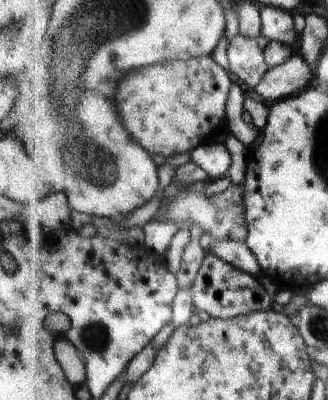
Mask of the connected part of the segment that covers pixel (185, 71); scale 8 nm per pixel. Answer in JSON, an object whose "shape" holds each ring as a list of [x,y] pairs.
{"shape":[[[213,56],[188,61],[160,61],[122,77],[116,93],[118,113],[122,113],[122,121],[128,126],[132,137],[150,153],[168,158],[180,153],[193,152],[200,146],[214,143],[220,135],[220,129],[227,126],[227,109],[234,78],[232,72],[226,71]]]}

